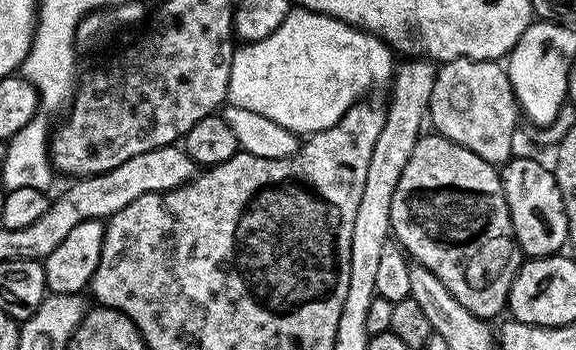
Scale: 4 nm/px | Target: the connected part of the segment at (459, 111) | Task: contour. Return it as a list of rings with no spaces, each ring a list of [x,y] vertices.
[[[470,57],[445,62],[434,75],[428,114],[429,124],[431,126],[434,124],[438,128],[435,130],[441,136],[468,147],[468,151],[480,155],[480,159],[495,167],[505,165],[511,157],[515,156],[514,132],[518,129],[518,117],[520,121],[518,100],[514,98],[509,72],[503,66],[501,69],[500,66],[502,65],[498,61],[474,61]]]

